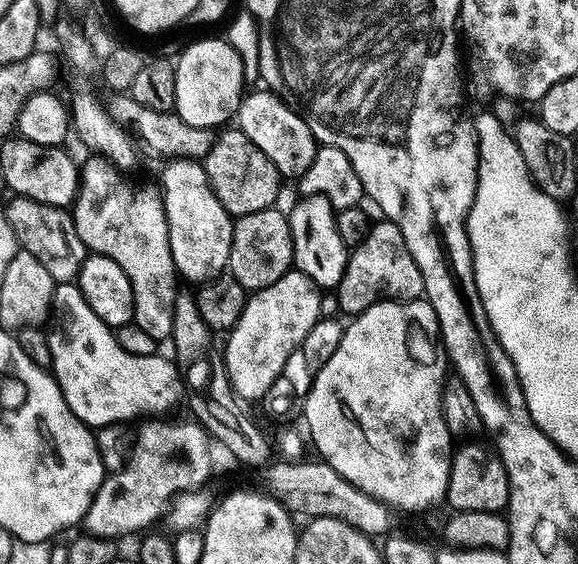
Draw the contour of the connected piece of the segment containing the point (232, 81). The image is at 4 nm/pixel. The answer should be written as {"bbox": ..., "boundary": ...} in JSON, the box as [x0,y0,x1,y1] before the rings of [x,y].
{"bbox":[175,37,247,130],"boundary":[[[224,37],[201,38],[175,58],[175,113],[195,128],[213,130],[234,117],[247,90],[243,60]]]}

